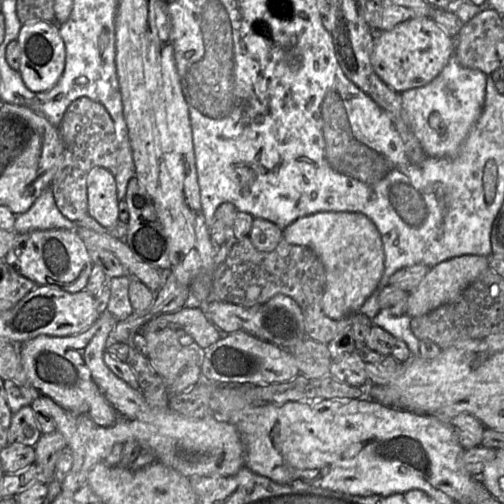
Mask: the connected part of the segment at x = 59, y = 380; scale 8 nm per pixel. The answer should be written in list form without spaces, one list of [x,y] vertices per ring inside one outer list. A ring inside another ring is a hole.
[[[109,313],[100,314],[96,322],[86,331],[67,337],[37,336],[19,345],[22,367],[28,384],[38,393],[51,398],[63,409],[63,414],[51,414],[56,429],[60,432],[72,453],[71,471],[59,476],[62,493],[73,493],[87,484],[91,468],[104,462],[116,443],[136,441],[142,451],[151,453],[156,461],[171,467],[184,476],[231,476],[245,467],[245,447],[237,427],[227,421],[213,417],[203,419],[186,418],[167,408],[152,408],[138,389],[130,387],[118,378],[105,364],[104,353],[109,345],[109,335],[117,324]]]

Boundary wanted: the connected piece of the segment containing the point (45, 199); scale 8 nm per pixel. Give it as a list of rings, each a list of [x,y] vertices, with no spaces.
[[[51,186],[47,187],[42,194],[38,197],[38,199],[34,202],[34,204],[25,212],[16,216],[13,231],[16,234],[24,234],[33,230],[50,230],[50,229],[68,229],[68,230],[76,230],[77,221],[71,221],[67,219],[58,209],[53,190]]]

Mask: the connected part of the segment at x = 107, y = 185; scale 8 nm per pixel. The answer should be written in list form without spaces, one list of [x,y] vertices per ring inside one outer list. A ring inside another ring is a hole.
[[[94,167],[87,176],[88,215],[104,228],[119,221],[119,200],[114,175],[107,169]]]

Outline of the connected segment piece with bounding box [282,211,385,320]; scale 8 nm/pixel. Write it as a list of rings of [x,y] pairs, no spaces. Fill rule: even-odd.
[[[318,212],[295,220],[283,230],[283,240],[292,245],[305,246],[316,253],[326,273],[322,310],[332,320],[339,320],[360,311],[364,302],[378,289],[384,271],[384,250],[375,224],[357,212]]]

